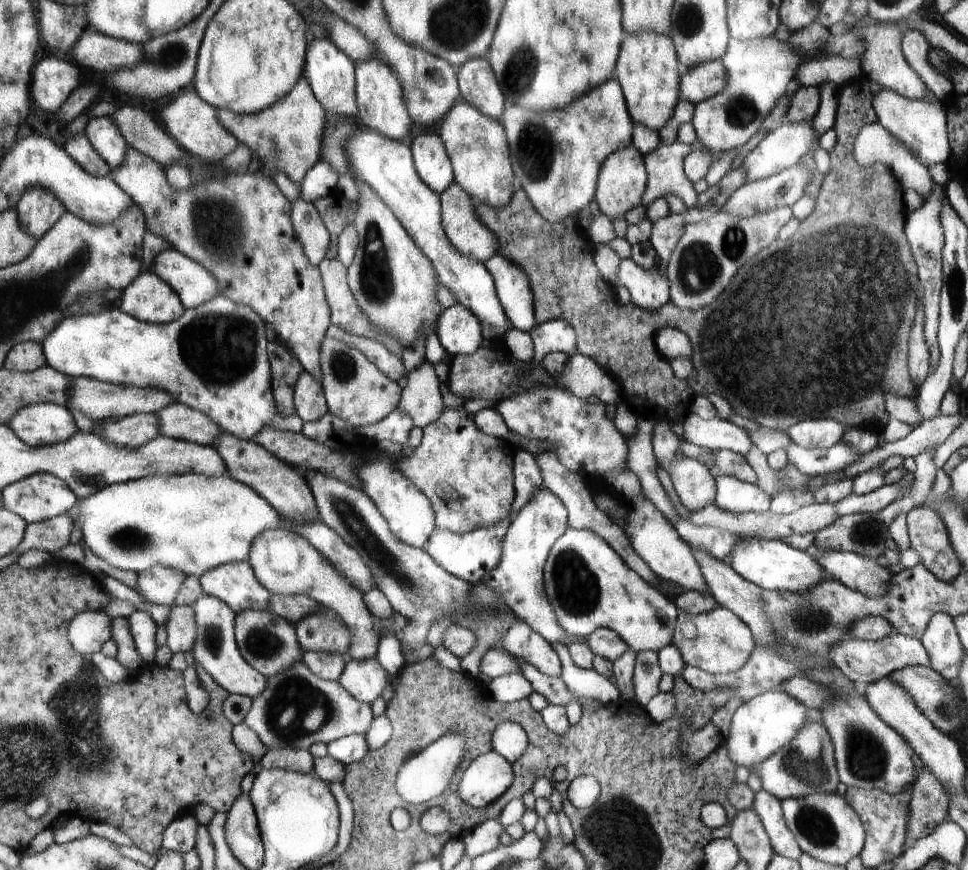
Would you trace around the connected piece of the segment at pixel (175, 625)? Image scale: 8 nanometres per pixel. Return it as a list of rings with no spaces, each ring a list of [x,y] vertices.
[[[176,604],[172,608],[166,629],[168,632],[167,643],[172,650],[175,650],[175,654],[195,649],[199,635],[198,627],[193,606]]]

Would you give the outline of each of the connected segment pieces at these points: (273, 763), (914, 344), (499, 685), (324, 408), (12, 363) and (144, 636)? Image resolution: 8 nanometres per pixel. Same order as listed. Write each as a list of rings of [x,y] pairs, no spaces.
[[[267,749],[260,762],[263,769],[284,769],[302,774],[313,772],[313,756],[309,749]]]
[[[921,303],[917,304],[915,324],[909,338],[909,367],[914,382],[919,385],[931,373],[929,348],[923,333],[924,313]]]
[[[508,673],[488,680],[489,694],[503,703],[527,699],[532,694],[532,685],[522,673]]]
[[[302,371],[295,384],[293,401],[297,415],[305,423],[319,421],[329,412],[323,386],[308,371]]]
[[[26,341],[13,348],[5,362],[5,368],[11,371],[31,373],[48,364],[44,345],[41,342]]]
[[[136,611],[130,618],[132,634],[136,638],[140,654],[147,660],[148,664],[156,662],[160,646],[158,646],[158,624],[156,620],[141,611]]]

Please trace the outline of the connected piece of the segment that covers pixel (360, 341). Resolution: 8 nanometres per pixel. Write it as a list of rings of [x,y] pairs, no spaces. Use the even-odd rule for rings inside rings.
[[[334,324],[329,326],[330,337],[340,339],[347,345],[362,351],[367,358],[370,358],[390,379],[399,382],[406,378],[406,368],[399,356],[390,352],[380,341],[371,338],[354,336],[348,334]]]

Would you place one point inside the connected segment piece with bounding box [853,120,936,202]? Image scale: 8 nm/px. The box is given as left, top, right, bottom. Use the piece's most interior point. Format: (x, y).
(874, 144)

